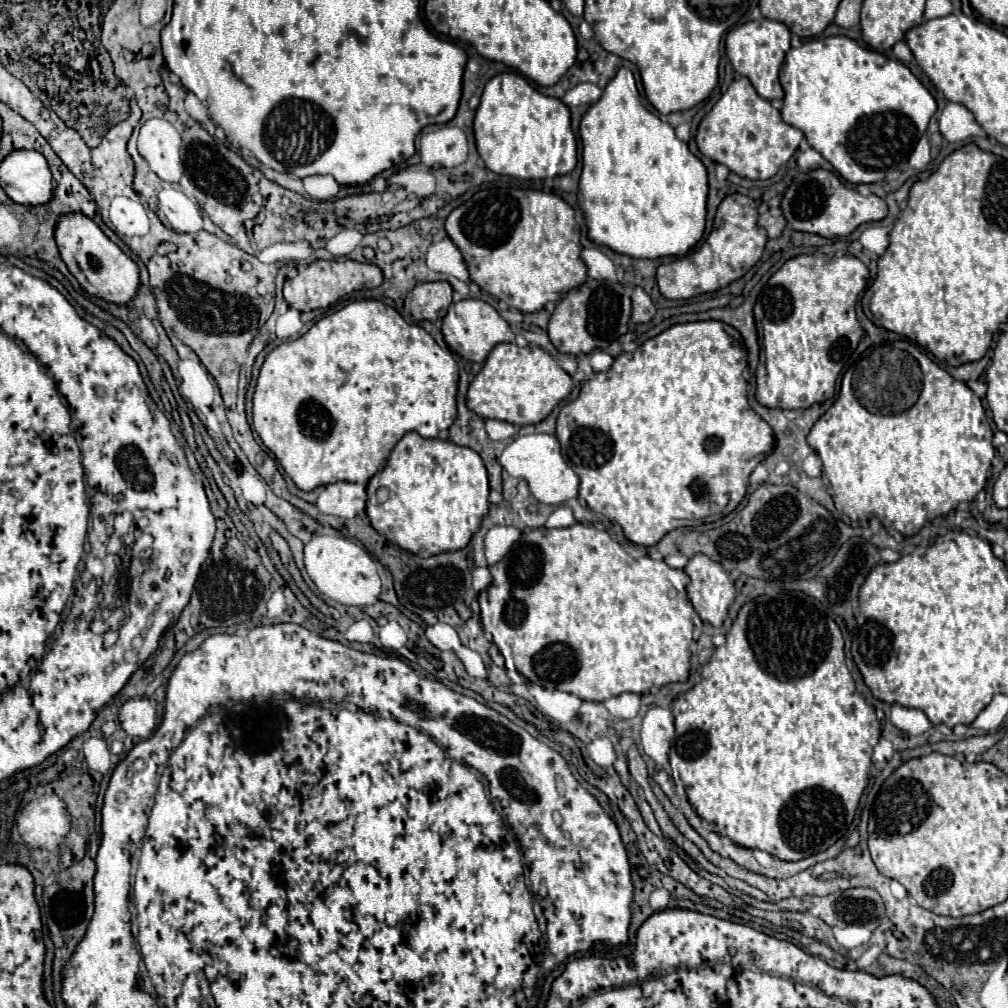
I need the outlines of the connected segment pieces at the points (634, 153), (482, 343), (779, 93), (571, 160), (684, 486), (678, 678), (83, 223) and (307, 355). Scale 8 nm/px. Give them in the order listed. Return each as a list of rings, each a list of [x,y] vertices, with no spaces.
[[[620,68],[604,88],[602,98],[584,114],[580,122],[582,172],[578,204],[586,216],[588,238],[594,244],[604,244],[614,252],[632,258],[684,256],[704,236],[708,196],[706,168],[688,150],[688,144],[676,138],[674,128],[648,112],[638,98],[640,94],[636,90],[632,72],[628,68]]]
[[[474,298],[460,300],[448,308],[448,314],[442,320],[442,334],[452,352],[472,362],[484,362],[490,350],[500,342],[514,342],[514,332],[510,330],[508,322],[488,302]]]
[[[762,18],[756,22],[746,22],[746,24],[730,30],[726,36],[726,54],[730,58],[732,68],[738,74],[746,76],[754,84],[756,92],[766,100],[784,98],[784,90],[780,86],[778,72],[780,72],[780,66],[782,66],[788,50],[790,50],[790,30],[786,28],[786,24],[782,24],[778,20]]]
[[[516,72],[498,74],[486,84],[476,110],[474,134],[478,154],[486,168],[496,174],[520,180],[544,180],[572,172],[578,162],[568,106],[558,98],[540,94]]]
[[[706,320],[706,322],[686,322],[686,324],[676,324],[656,338],[646,340],[640,348],[636,348],[630,354],[620,354],[614,358],[614,364],[606,372],[596,372],[592,380],[584,382],[580,388],[580,396],[566,404],[556,420],[556,438],[562,446],[562,454],[566,454],[570,468],[580,476],[580,496],[588,502],[588,506],[606,516],[612,522],[618,522],[624,530],[624,536],[642,546],[654,546],[658,540],[668,534],[670,530],[682,528],[682,526],[694,526],[700,524],[702,518],[708,516],[720,516],[732,512],[736,506],[730,506],[730,488],[736,492],[734,496],[740,502],[740,496],[744,498],[746,488],[748,488],[748,476],[760,464],[774,448],[774,434],[772,428],[750,408],[748,398],[746,398],[746,380],[742,372],[748,366],[748,350],[744,346],[744,340],[736,328],[730,324],[718,322],[718,320]]]
[[[576,522],[570,528],[536,528],[536,530],[526,530],[520,538],[520,542],[514,544],[514,548],[508,552],[508,558],[504,556],[498,564],[490,566],[492,582],[488,584],[486,590],[478,594],[480,606],[480,617],[482,626],[486,632],[492,634],[492,642],[496,644],[500,653],[504,656],[505,667],[511,670],[515,666],[516,671],[528,678],[532,684],[538,684],[548,690],[562,690],[576,694],[582,700],[590,702],[604,702],[612,696],[624,694],[624,692],[634,692],[634,694],[644,694],[650,688],[660,688],[670,682],[686,682],[688,672],[690,672],[690,644],[692,644],[692,616],[696,614],[692,608],[692,602],[688,600],[686,594],[686,584],[690,582],[688,574],[684,570],[670,568],[664,560],[654,560],[650,556],[640,556],[632,558],[618,542],[610,538],[606,530],[596,530],[590,524],[580,524]]]
[[[84,214],[60,216],[54,236],[62,260],[82,290],[116,306],[128,306],[134,300],[140,288],[140,268],[98,228],[94,220],[86,218]]]
[[[360,300],[350,302],[342,310],[318,320],[304,336],[292,342],[284,342],[278,348],[274,348],[260,370],[256,392],[254,392],[254,430],[260,434],[262,442],[270,452],[276,456],[280,466],[286,470],[286,474],[294,480],[294,484],[308,492],[316,486],[326,486],[338,480],[344,482],[360,482],[366,484],[376,472],[380,472],[388,460],[388,454],[396,446],[396,442],[410,430],[416,430],[424,438],[436,438],[440,430],[446,430],[452,426],[456,418],[456,390],[458,390],[458,364],[454,360],[454,354],[450,350],[444,350],[436,344],[436,340],[418,324],[408,324],[392,306],[386,306],[380,300]]]

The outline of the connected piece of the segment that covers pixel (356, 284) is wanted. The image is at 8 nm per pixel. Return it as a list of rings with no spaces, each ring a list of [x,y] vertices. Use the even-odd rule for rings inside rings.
[[[316,260],[308,264],[304,270],[300,270],[292,280],[286,280],[284,298],[298,312],[310,312],[314,308],[326,308],[334,304],[344,294],[362,288],[376,288],[380,284],[382,284],[382,270],[374,264],[356,260]]]

